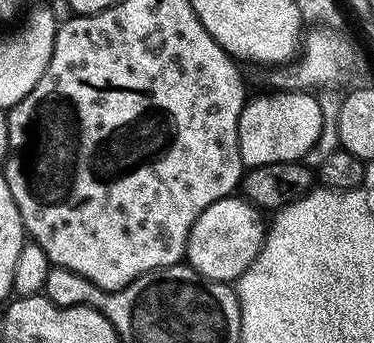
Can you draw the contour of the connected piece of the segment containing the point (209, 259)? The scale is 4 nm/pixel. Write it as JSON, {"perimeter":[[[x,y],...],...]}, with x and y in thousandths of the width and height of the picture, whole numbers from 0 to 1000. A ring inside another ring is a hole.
{"perimeter":[[[642,569],[596,574],[561,592],[561,603],[529,627],[513,668],[503,671],[497,770],[564,819],[639,822],[706,708],[711,656],[703,641],[695,647],[693,630],[698,624],[684,601],[666,598]]]}

